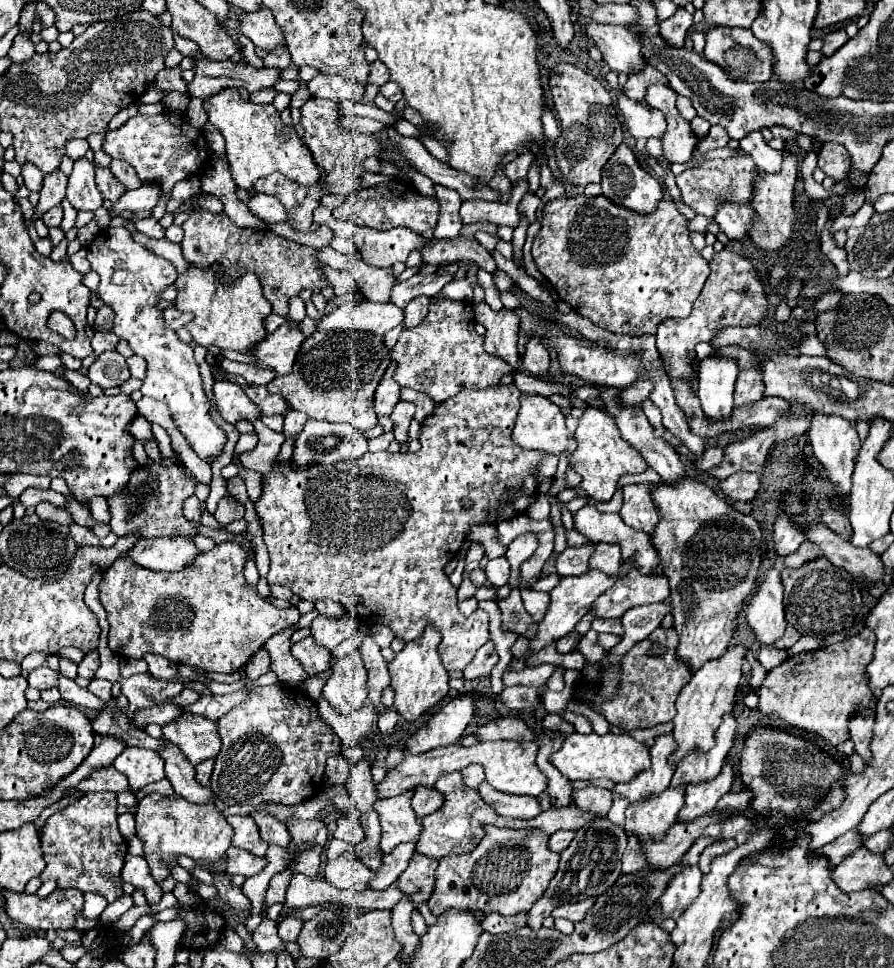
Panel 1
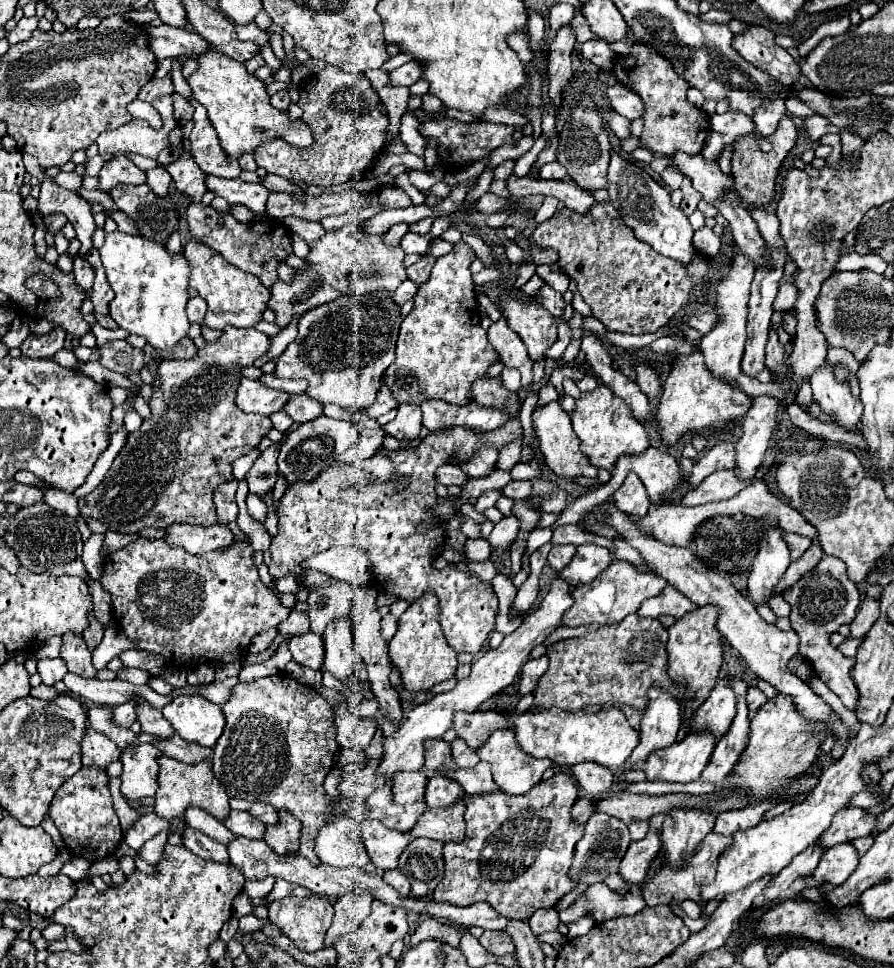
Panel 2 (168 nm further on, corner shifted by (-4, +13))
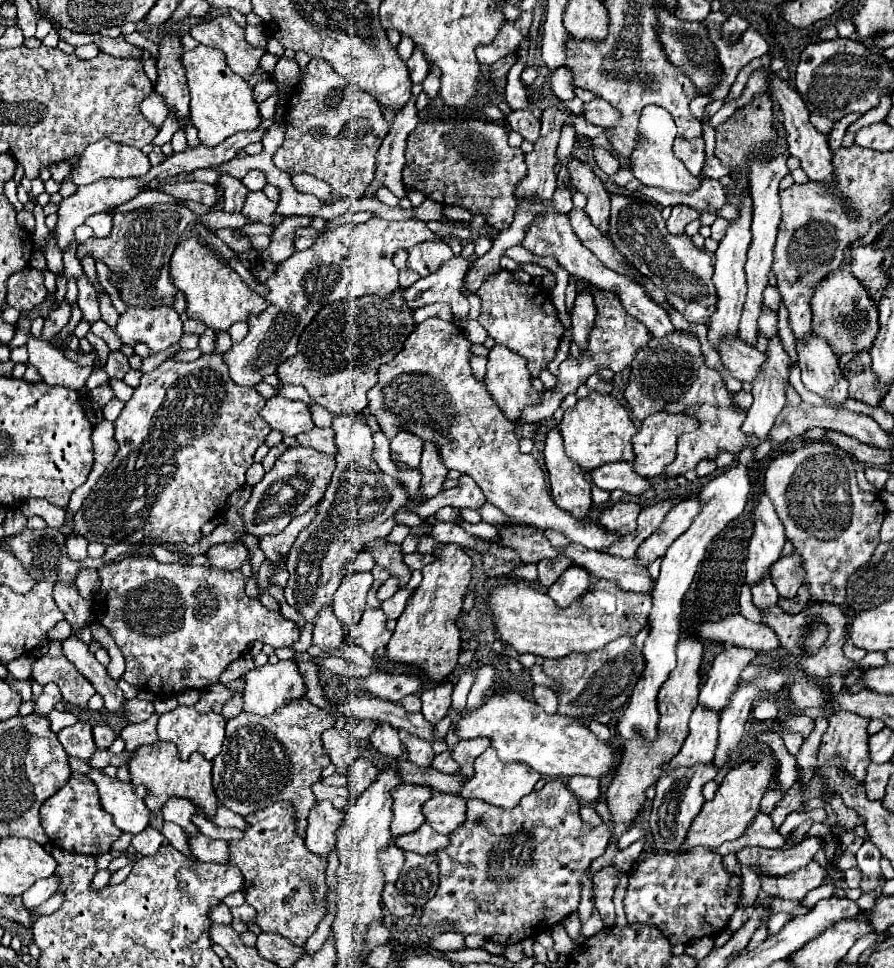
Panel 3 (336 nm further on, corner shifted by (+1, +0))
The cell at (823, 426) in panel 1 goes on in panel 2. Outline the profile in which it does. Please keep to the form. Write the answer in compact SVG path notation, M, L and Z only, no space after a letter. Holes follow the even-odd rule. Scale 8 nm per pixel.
M824 365L814 373L810 379L814 401L820 405L822 413L832 417L832 421L852 433L858 433L858 423L862 417L862 403L860 399L852 397L850 385L838 383L832 375L832 367Z

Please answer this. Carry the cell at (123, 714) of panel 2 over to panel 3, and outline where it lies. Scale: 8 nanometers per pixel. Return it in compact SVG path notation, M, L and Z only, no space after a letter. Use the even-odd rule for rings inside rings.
M95 726L93 728L93 740L95 740L97 750L107 750L115 740L115 732L107 726Z

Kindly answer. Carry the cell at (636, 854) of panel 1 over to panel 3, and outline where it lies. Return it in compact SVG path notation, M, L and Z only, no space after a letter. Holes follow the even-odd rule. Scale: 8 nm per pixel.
M633 826L633 828L629 828L623 836L621 836L621 840L619 840L619 848L623 850L623 848L627 848L629 844L633 844L633 842L637 842L639 838L643 838L645 836L645 832L641 830L641 828L637 828L637 826Z

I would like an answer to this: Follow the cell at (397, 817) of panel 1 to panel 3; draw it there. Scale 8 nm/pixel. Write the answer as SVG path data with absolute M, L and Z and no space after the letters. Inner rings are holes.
M399 784L397 788L393 788L391 796L393 796L393 820L391 820L393 836L415 832L425 822L421 808L425 800L433 796L433 790L429 786Z

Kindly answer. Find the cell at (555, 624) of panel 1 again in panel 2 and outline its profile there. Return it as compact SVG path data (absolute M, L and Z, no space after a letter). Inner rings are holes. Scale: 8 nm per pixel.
M556 577L552 581L552 587L550 587L546 599L542 601L542 605L536 611L532 611L530 615L526 615L522 619L520 627L504 637L500 647L484 651L480 655L480 659L476 659L472 663L470 675L466 679L458 681L456 689L452 689L448 693L438 693L430 701L412 709L404 717L400 729L394 735L390 735L388 739L384 739L384 757L382 757L382 763L378 767L378 773L382 773L386 777L386 785L384 785L384 789L374 791L366 799L366 805L370 807L370 813L368 813L370 819L382 819L386 815L402 813L400 805L392 805L392 801L390 801L390 779L392 779L394 771L420 771L424 767L424 755L426 755L424 743L426 743L426 739L442 739L442 735L448 729L452 729L452 719L458 711L474 713L482 701L486 701L488 697L492 697L494 693L498 693L500 689L506 689L508 685L512 685L516 681L522 665L530 659L530 651L536 645L540 645L548 635L552 635L558 627L562 627L562 615L574 603L572 589L576 589L576 585L570 585L562 577Z

